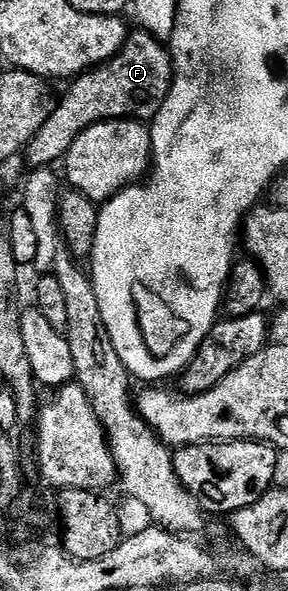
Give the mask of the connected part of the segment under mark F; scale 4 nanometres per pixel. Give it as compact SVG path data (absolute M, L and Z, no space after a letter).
M143 29L127 34L126 43L106 63L98 67L91 67L83 71L81 75L74 76L65 84L66 92L62 100L53 104L48 121L36 133L33 141L26 146L24 158L27 168L49 168L54 162L65 160L68 149L84 129L88 129L97 123L112 121L113 119L137 119L139 121L153 121L158 115L158 110L164 105L166 94L170 92L170 85L174 81L174 65L170 61L169 50L159 40Z

